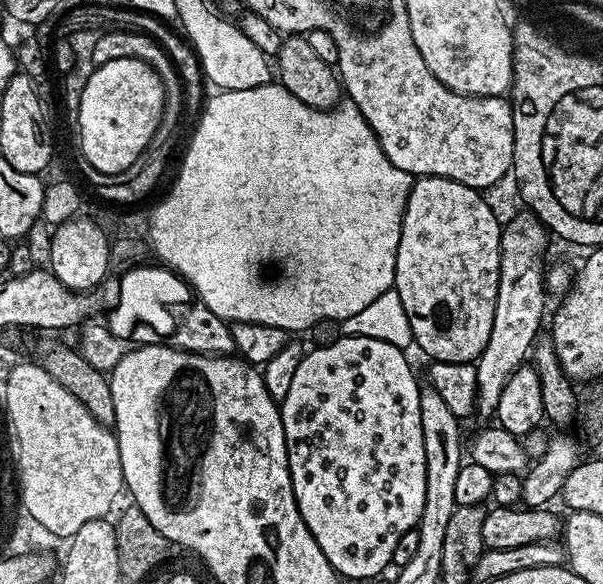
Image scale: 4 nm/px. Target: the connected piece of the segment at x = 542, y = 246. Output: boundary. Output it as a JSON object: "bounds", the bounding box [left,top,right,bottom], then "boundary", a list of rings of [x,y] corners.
{"bounds":[474,210,550,417],"boundary":[[[521,210],[512,221],[503,225],[500,234],[500,273],[498,274],[498,302],[494,302],[494,327],[490,329],[490,342],[486,342],[486,350],[482,350],[482,354],[474,362],[478,370],[478,398],[476,399],[476,412],[479,415],[495,417],[496,407],[498,406],[498,398],[502,398],[502,390],[506,390],[506,382],[510,382],[510,374],[514,374],[514,370],[518,370],[529,359],[533,344],[537,337],[541,335],[540,323],[545,323],[546,312],[544,316],[544,296],[546,297],[546,289],[544,287],[544,277],[546,275],[546,263],[544,264],[544,251],[548,248],[548,240],[550,241],[550,233],[544,224],[537,218],[535,214],[527,210]]]}

